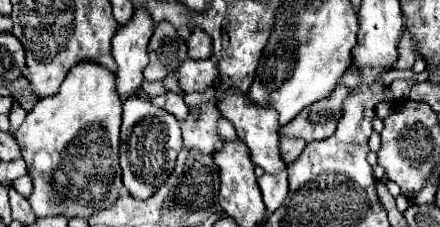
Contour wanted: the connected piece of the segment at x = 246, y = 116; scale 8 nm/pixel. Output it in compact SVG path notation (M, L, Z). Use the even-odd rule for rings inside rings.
M234 88L232 90L226 90L226 94L222 96L218 108L220 108L222 116L228 118L234 124L240 140L248 146L250 158L252 158L254 166L264 168L264 172L268 172L268 174L276 174L278 170L284 170L286 168L286 164L282 162L282 156L280 156L280 134L278 134L276 110L254 106L252 102L248 102L248 96L246 94L240 94Z

